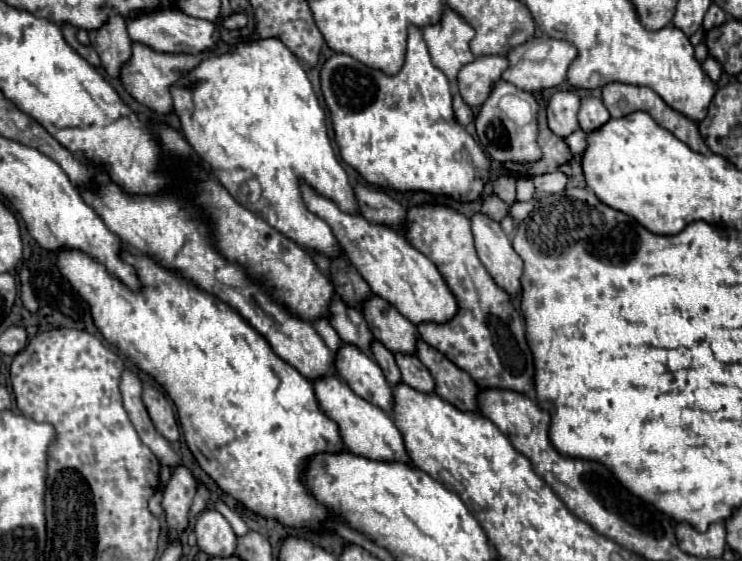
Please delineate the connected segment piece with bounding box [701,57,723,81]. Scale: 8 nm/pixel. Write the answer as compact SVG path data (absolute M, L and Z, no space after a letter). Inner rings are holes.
M707 57L707 61L705 61L701 67L703 67L703 71L709 75L711 81L717 81L717 79L721 77L721 73L723 73L721 65L719 65L715 59L711 59L711 57Z

